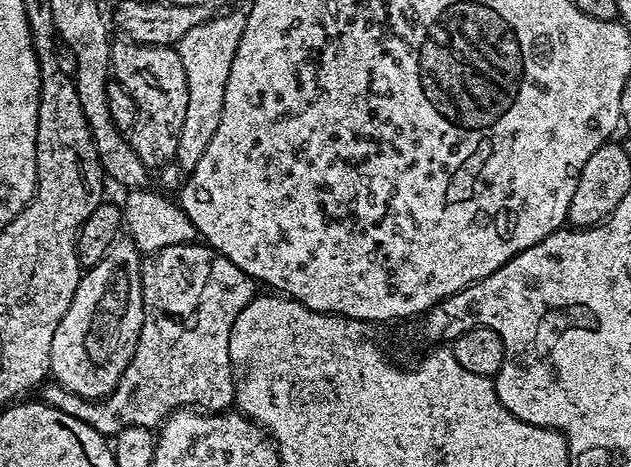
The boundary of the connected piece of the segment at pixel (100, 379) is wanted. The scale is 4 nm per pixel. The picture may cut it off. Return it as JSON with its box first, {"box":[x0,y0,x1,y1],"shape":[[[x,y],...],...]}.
{"box":[50,238,144,400],"shape":[[[119,238],[106,251],[104,258],[82,273],[82,281],[72,294],[72,302],[68,310],[64,310],[64,318],[60,318],[60,326],[56,326],[56,334],[52,334],[52,350],[50,351],[50,376],[53,383],[72,395],[86,400],[104,400],[120,382],[124,370],[134,353],[134,347],[140,338],[140,326],[144,322],[144,306],[142,305],[142,262],[144,256],[129,238]]]}

